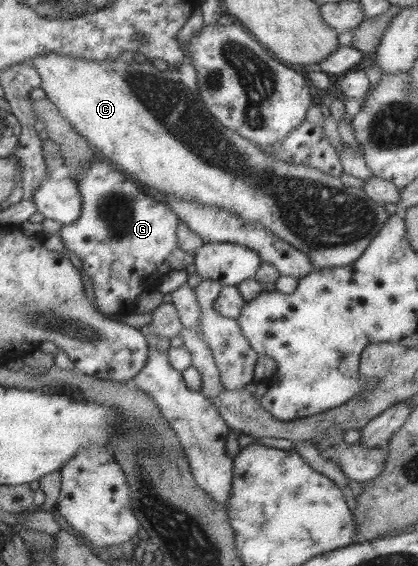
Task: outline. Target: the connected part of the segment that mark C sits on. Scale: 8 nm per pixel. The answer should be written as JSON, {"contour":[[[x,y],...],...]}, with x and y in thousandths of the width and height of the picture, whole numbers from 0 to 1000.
{"contour":[[[112,94],[112,97],[79,101],[72,115],[93,131],[93,140],[98,141],[93,154],[103,157],[108,171],[132,186],[136,196],[167,217],[170,226],[227,261],[232,274],[249,274],[256,281],[263,281],[266,290],[280,300],[304,306],[318,316],[328,316],[333,325],[364,343],[373,339],[378,345],[385,341],[423,345],[438,355],[476,355],[481,362],[529,366],[529,369],[538,369],[538,373],[548,373],[557,380],[572,380],[586,394],[620,394],[648,415],[677,422],[677,426],[684,426],[691,433],[720,443],[720,447],[734,449],[754,475],[816,472],[847,463],[868,447],[873,436],[883,433],[883,426],[902,415],[902,410],[916,401],[916,394],[931,383],[926,373],[921,373],[919,360],[883,352],[878,343],[868,339],[868,332],[830,330],[816,323],[811,311],[782,309],[725,288],[701,290],[677,283],[658,283],[658,279],[639,276],[634,269],[624,269],[600,247],[574,242],[557,231],[541,228],[495,196],[486,178],[481,178],[469,148],[469,125],[450,106],[409,125],[400,118],[376,111],[361,113],[335,102],[323,102],[313,111],[289,106],[285,101],[275,101],[270,108],[208,108],[208,104],[194,104],[194,101],[160,101],[160,97]]]}

